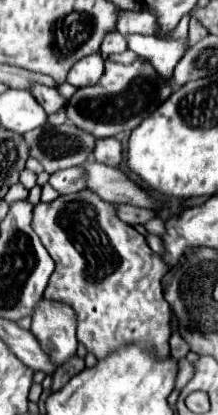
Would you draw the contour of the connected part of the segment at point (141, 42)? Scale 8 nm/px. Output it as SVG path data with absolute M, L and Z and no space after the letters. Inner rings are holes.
M138 33L126 35L126 41L128 41L130 51L146 57L156 67L156 71L166 79L172 77L172 71L176 63L184 57L186 45L188 45L186 37L184 39L160 39L156 35L138 35Z

